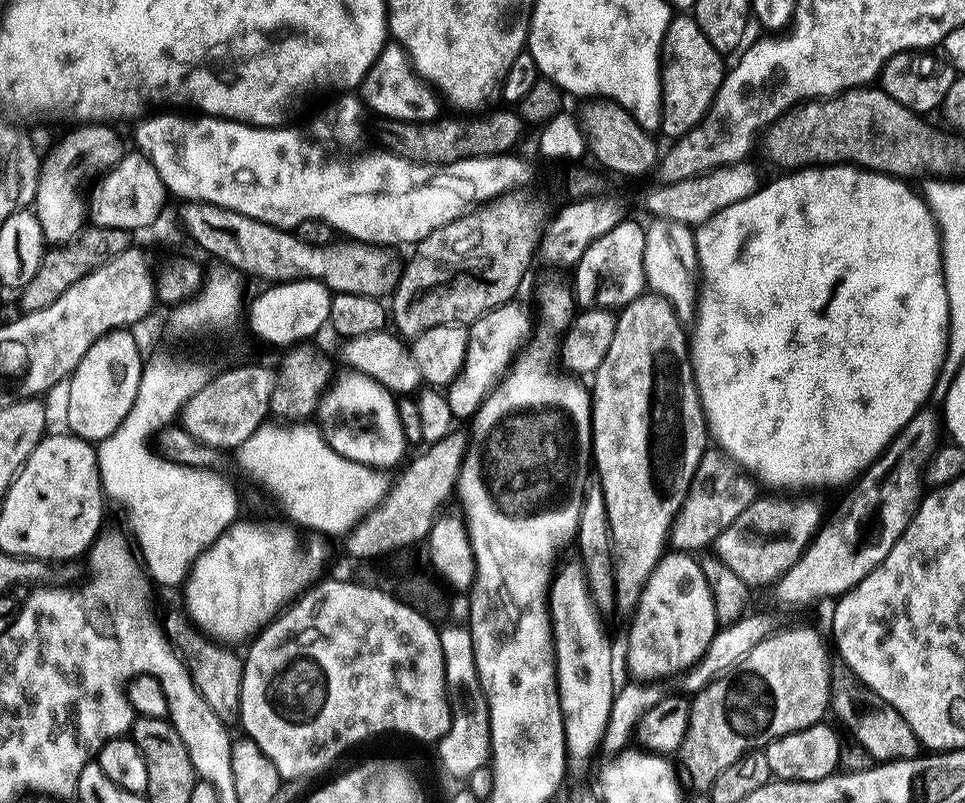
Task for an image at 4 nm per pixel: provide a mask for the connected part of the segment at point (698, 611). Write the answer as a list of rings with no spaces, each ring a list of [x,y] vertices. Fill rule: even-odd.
[[[679,550],[665,551],[650,574],[630,623],[632,630],[628,634],[628,668],[636,675],[633,677],[637,681],[660,682],[663,676],[676,678],[699,662],[718,630],[710,586],[702,574],[699,559]]]

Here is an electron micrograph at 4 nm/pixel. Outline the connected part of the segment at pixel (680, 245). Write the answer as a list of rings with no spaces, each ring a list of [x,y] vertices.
[[[656,218],[651,222],[653,224],[649,223],[644,233],[644,279],[647,287],[671,304],[677,319],[681,322],[691,321],[698,312],[698,261],[693,229],[676,220]]]

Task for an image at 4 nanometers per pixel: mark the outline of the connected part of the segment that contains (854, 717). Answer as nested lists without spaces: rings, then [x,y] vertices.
[[[836,670],[832,674],[832,699],[830,701],[831,711],[848,727],[847,735],[857,740],[866,750],[870,750],[873,761],[876,762],[912,762],[919,752],[922,752],[922,745],[917,740],[914,730],[886,702],[881,696],[869,692],[851,672],[847,670]]]

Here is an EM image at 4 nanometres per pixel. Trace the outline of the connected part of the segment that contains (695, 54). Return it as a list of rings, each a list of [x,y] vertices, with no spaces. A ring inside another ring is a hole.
[[[688,14],[673,15],[664,35],[664,45],[660,48],[661,133],[679,138],[704,121],[724,80],[724,60],[725,57],[710,46],[710,38],[702,34],[696,19]]]

